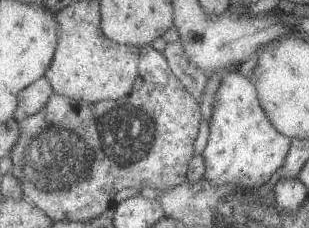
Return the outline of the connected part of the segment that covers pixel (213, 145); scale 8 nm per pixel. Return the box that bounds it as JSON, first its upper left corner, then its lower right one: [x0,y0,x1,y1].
[204,70,293,188]

